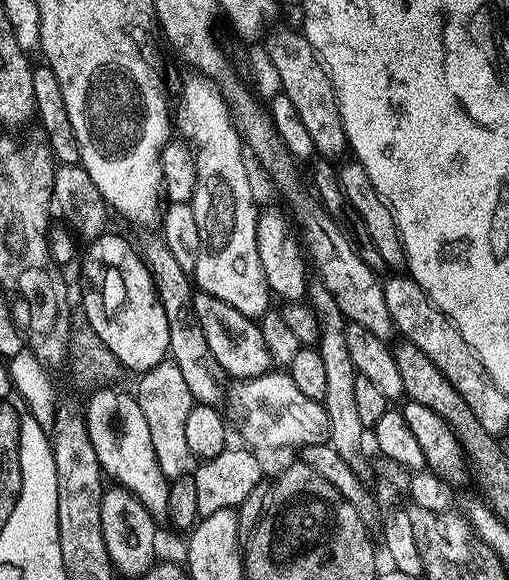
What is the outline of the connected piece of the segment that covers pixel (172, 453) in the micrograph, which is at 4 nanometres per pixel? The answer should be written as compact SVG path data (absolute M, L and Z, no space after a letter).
M166 359L140 374L138 381L141 382L135 388L135 396L147 418L147 428L151 430L151 447L155 447L155 459L159 459L159 467L170 479L192 474L195 458L191 451L187 451L187 415L195 402L183 380L183 371L179 371L173 360Z

